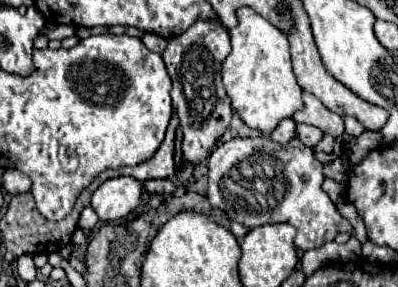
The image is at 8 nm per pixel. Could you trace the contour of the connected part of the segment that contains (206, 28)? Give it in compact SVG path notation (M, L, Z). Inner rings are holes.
M197 20L187 32L183 32L177 38L171 38L161 54L173 82L173 108L177 110L181 120L181 154L183 160L193 166L203 164L211 156L213 146L225 134L233 116L231 100L221 84L221 64L229 56L229 52L229 32L219 22Z

